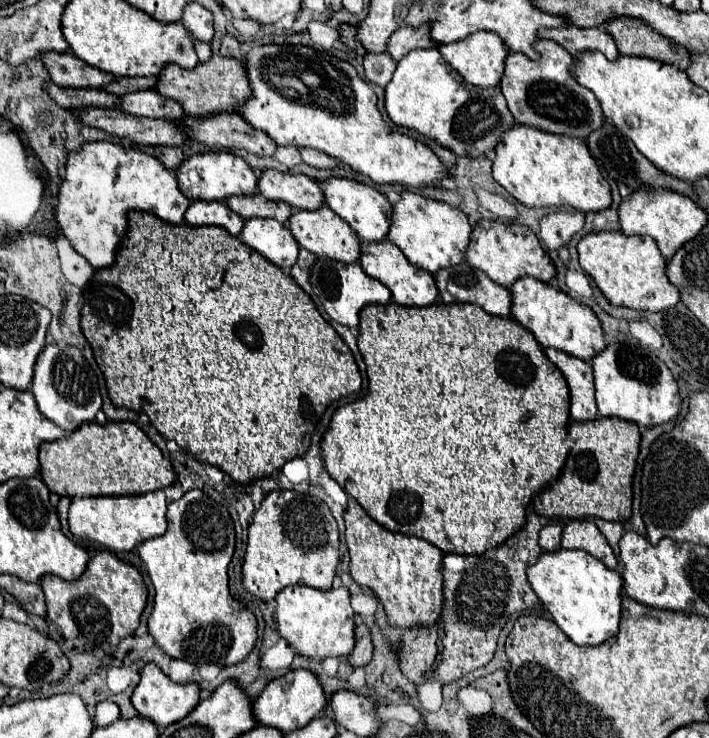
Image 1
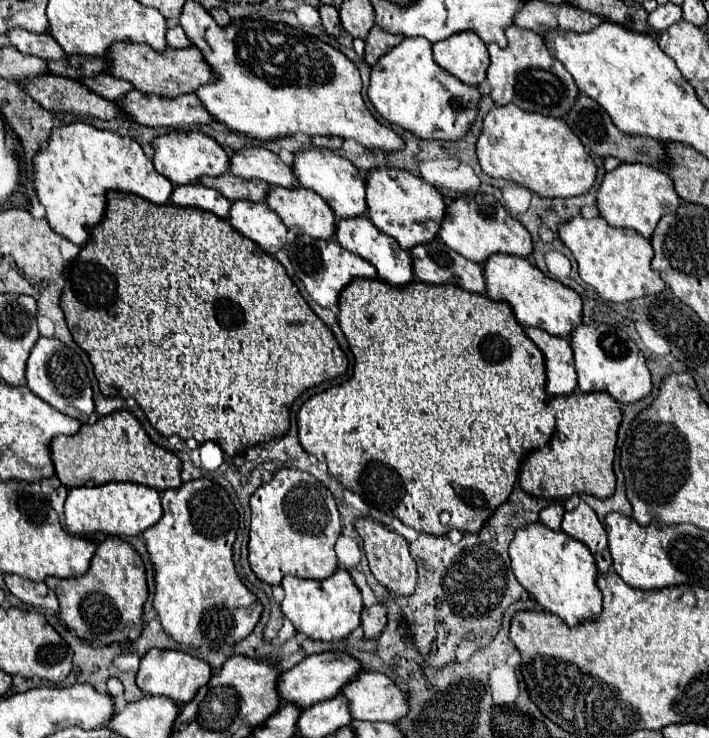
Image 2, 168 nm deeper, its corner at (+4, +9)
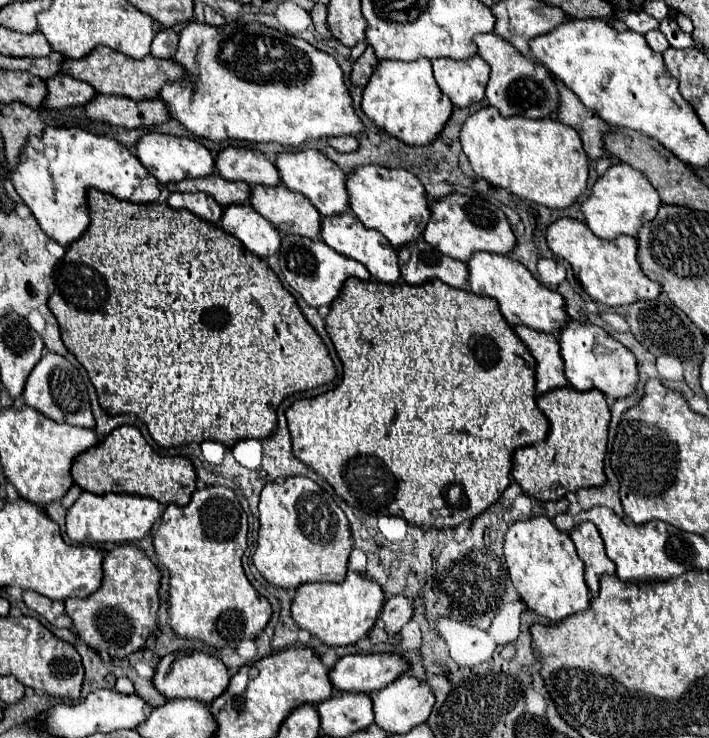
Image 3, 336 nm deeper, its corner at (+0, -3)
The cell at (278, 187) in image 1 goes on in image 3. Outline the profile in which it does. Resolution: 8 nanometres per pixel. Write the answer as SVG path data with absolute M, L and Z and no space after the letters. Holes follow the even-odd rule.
M225 148L217 156L217 172L229 182L247 182L251 186L279 186L281 176L275 164L259 150Z

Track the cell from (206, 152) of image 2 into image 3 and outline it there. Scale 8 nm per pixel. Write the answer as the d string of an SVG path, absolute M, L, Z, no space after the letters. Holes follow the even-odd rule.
M149 132L149 134L141 136L135 150L137 150L135 154L143 162L143 166L159 180L159 184L165 184L165 186L187 180L187 178L205 178L215 172L215 158L211 156L211 152L201 142L191 140L191 138Z

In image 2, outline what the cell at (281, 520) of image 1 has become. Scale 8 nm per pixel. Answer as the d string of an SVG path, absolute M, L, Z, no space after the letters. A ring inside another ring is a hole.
M281 468L273 474L271 482L261 484L251 496L251 530L249 530L249 564L259 580L267 584L281 584L283 576L291 574L297 578L313 578L323 580L337 570L335 542L341 534L339 526L339 510L333 494L325 484L321 484L309 472L301 472L297 468Z

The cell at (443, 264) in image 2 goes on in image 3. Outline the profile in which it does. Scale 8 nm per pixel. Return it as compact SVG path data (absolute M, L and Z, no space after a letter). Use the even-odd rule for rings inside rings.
M425 240L405 244L399 250L399 266L403 272L403 280L413 286L437 278L453 288L465 290L469 282L467 264L449 258L439 250L433 250L431 244L427 244Z

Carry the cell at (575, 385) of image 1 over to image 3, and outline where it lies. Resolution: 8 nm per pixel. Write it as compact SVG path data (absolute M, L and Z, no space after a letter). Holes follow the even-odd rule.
M515 326L517 336L537 360L537 394L547 394L555 388L565 388L565 364L555 334L543 334L527 326Z

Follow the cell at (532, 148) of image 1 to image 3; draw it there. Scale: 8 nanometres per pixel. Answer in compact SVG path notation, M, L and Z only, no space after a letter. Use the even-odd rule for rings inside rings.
M487 106L467 118L461 130L461 146L477 176L485 178L489 184L497 188L505 188L511 194L519 198L527 198L535 204L547 208L567 208L575 204L587 188L589 162L587 162L587 154L583 152L583 144L573 128L557 120L531 120L523 116L503 118L497 108Z

